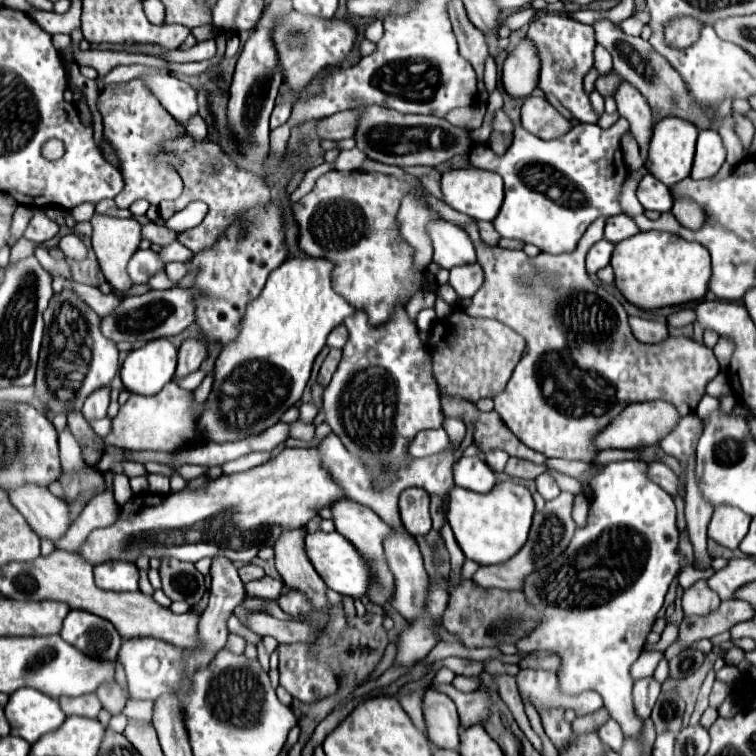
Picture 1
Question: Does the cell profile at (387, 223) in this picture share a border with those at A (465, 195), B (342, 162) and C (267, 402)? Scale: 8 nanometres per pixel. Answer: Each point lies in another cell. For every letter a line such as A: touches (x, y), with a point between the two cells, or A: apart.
A: apart
B: touches (347, 170)
C: touches (330, 280)

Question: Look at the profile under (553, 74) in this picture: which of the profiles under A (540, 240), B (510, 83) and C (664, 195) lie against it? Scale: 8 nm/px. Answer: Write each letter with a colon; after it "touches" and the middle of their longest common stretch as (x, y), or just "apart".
A: touches (588, 123)
B: touches (538, 58)
C: apart

